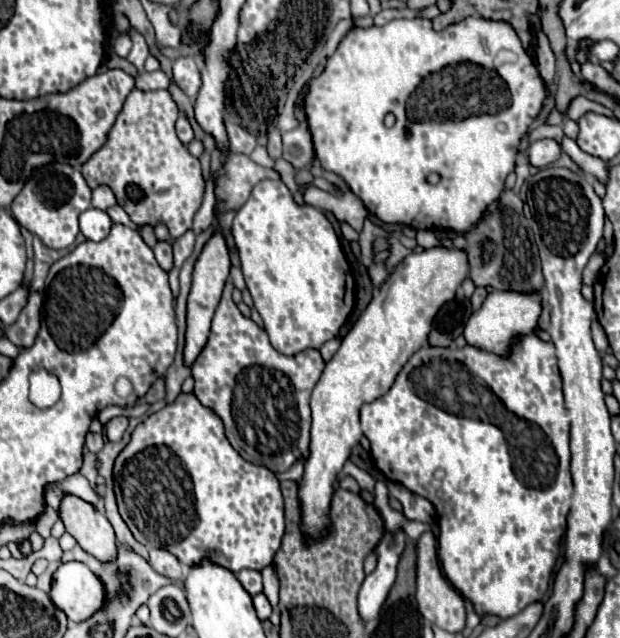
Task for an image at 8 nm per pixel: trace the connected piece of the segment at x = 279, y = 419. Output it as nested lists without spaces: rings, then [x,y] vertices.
[[[227,281],[209,341],[191,367],[195,379],[193,395],[203,407],[219,415],[229,443],[245,461],[283,473],[295,461],[309,457],[309,397],[323,367],[325,361],[317,349],[305,349],[297,355],[283,355],[273,349],[267,331],[241,315],[231,299],[231,283]]]

